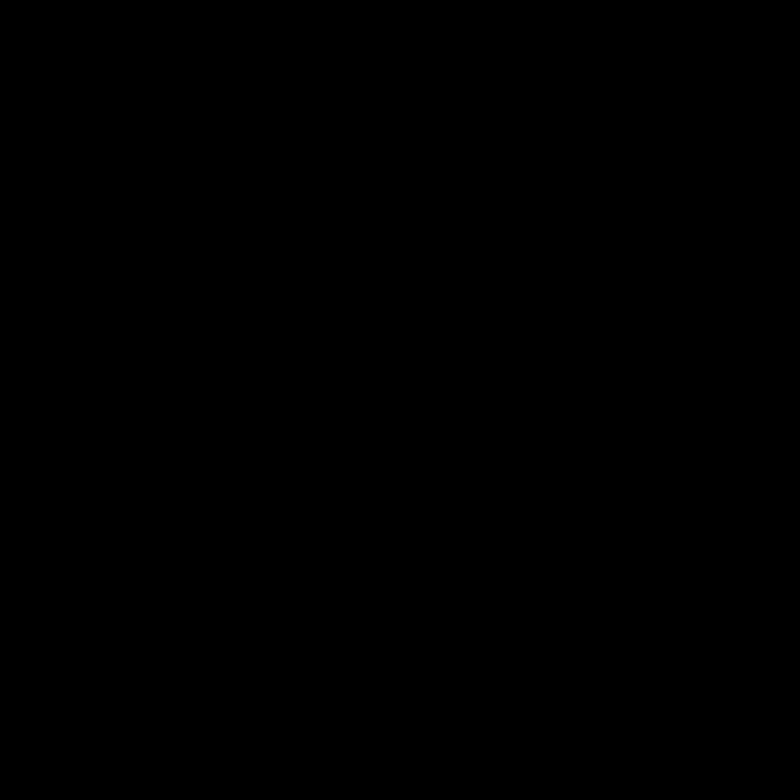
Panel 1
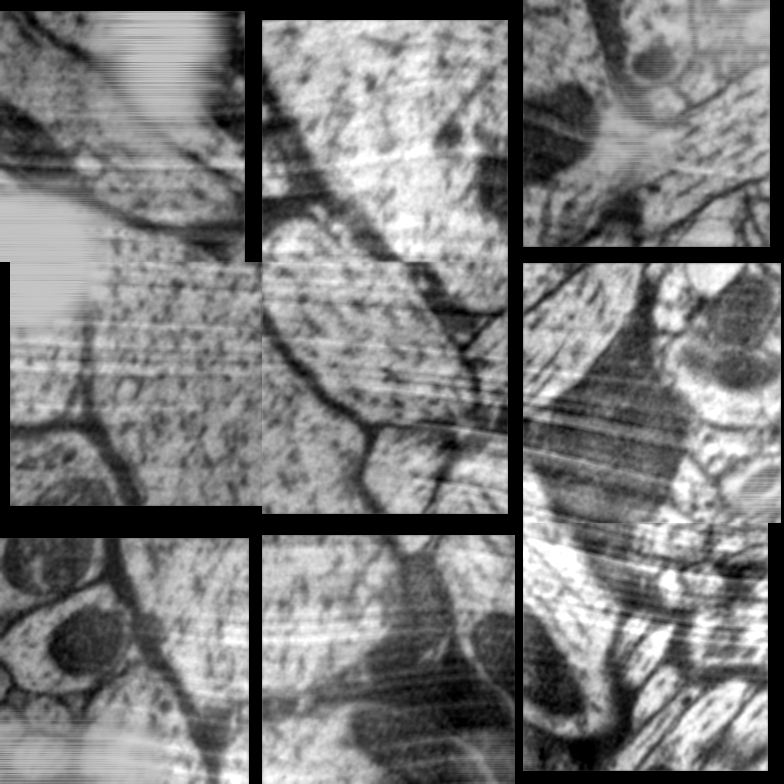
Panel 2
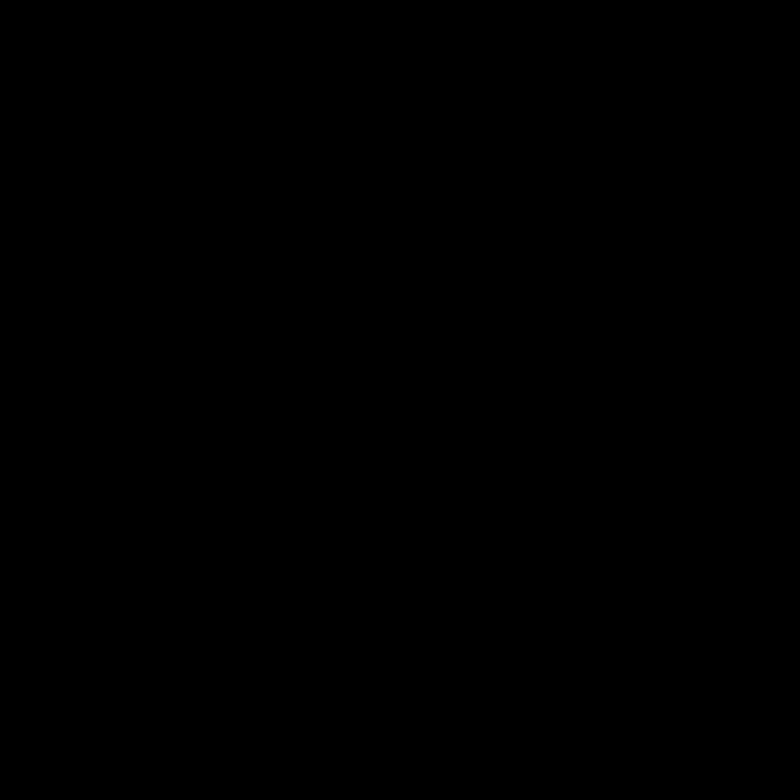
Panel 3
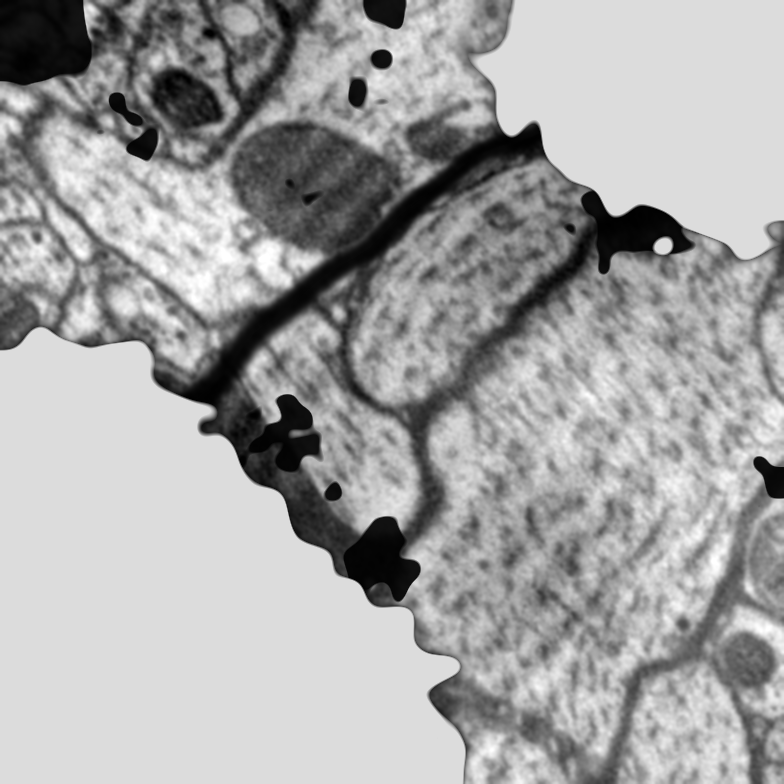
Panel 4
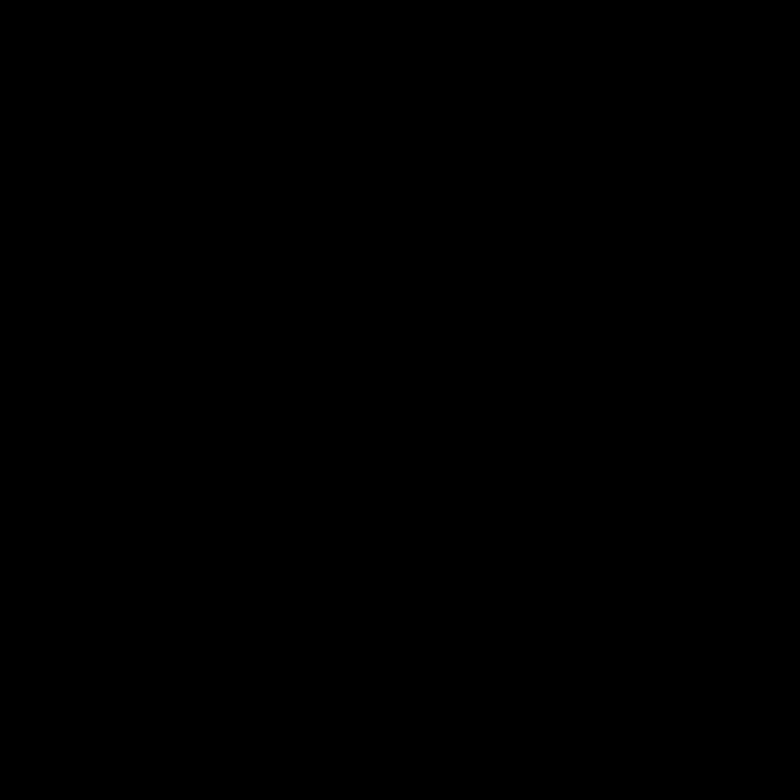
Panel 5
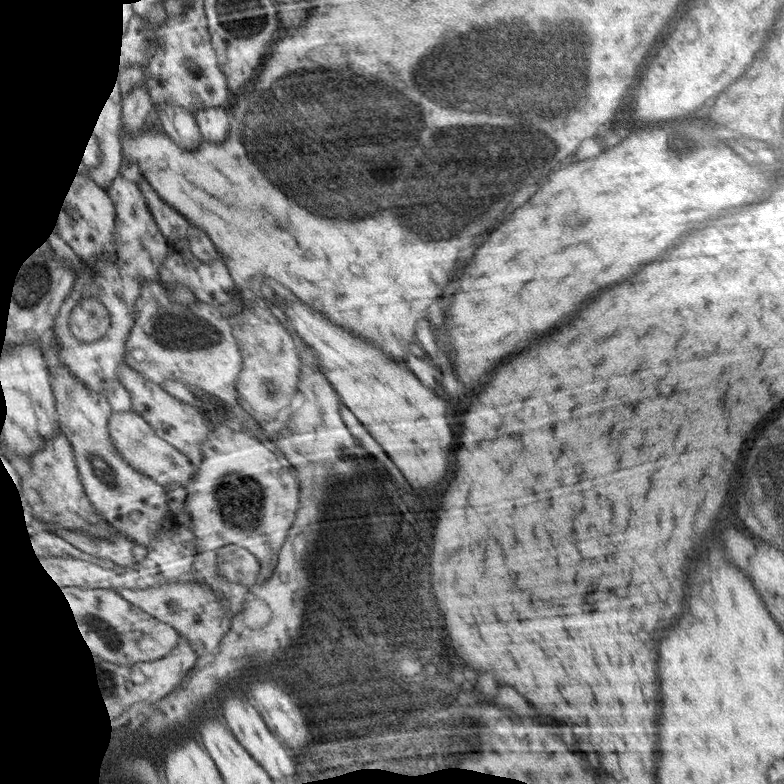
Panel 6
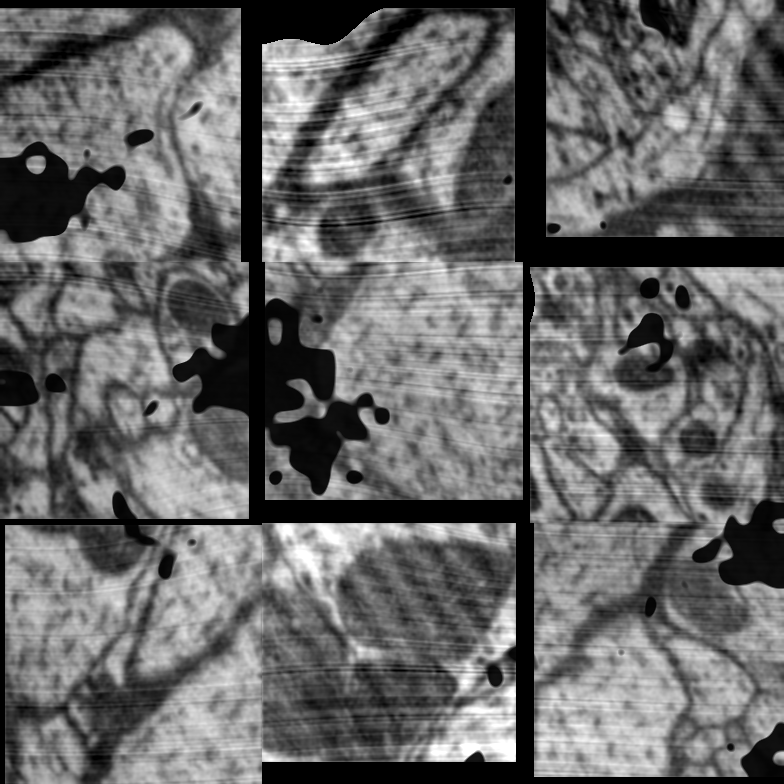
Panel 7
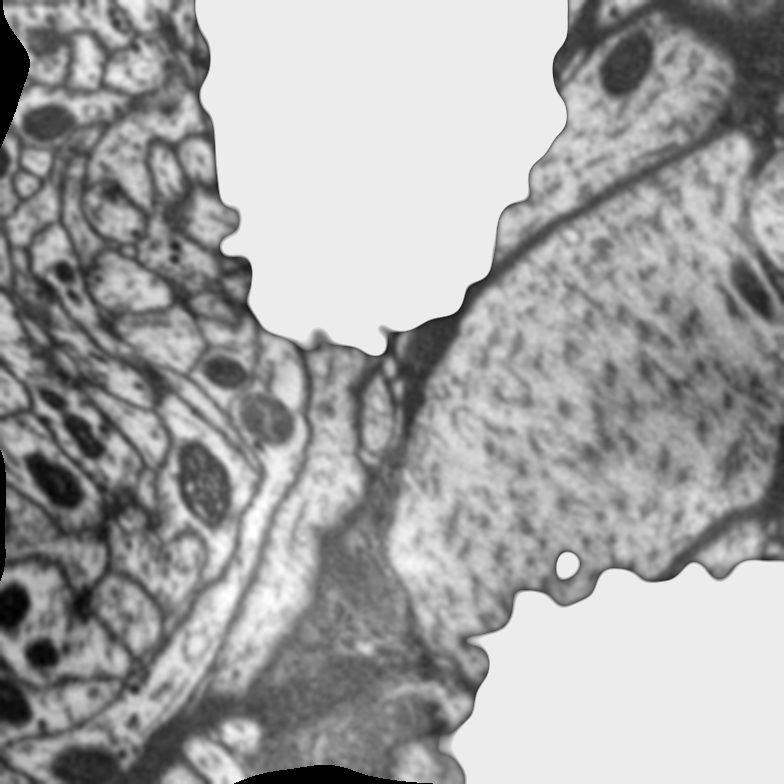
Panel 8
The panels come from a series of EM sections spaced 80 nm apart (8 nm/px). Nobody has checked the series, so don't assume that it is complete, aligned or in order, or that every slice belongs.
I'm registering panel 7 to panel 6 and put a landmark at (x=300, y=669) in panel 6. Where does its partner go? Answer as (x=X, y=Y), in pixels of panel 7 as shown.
(x=733, y=183)

